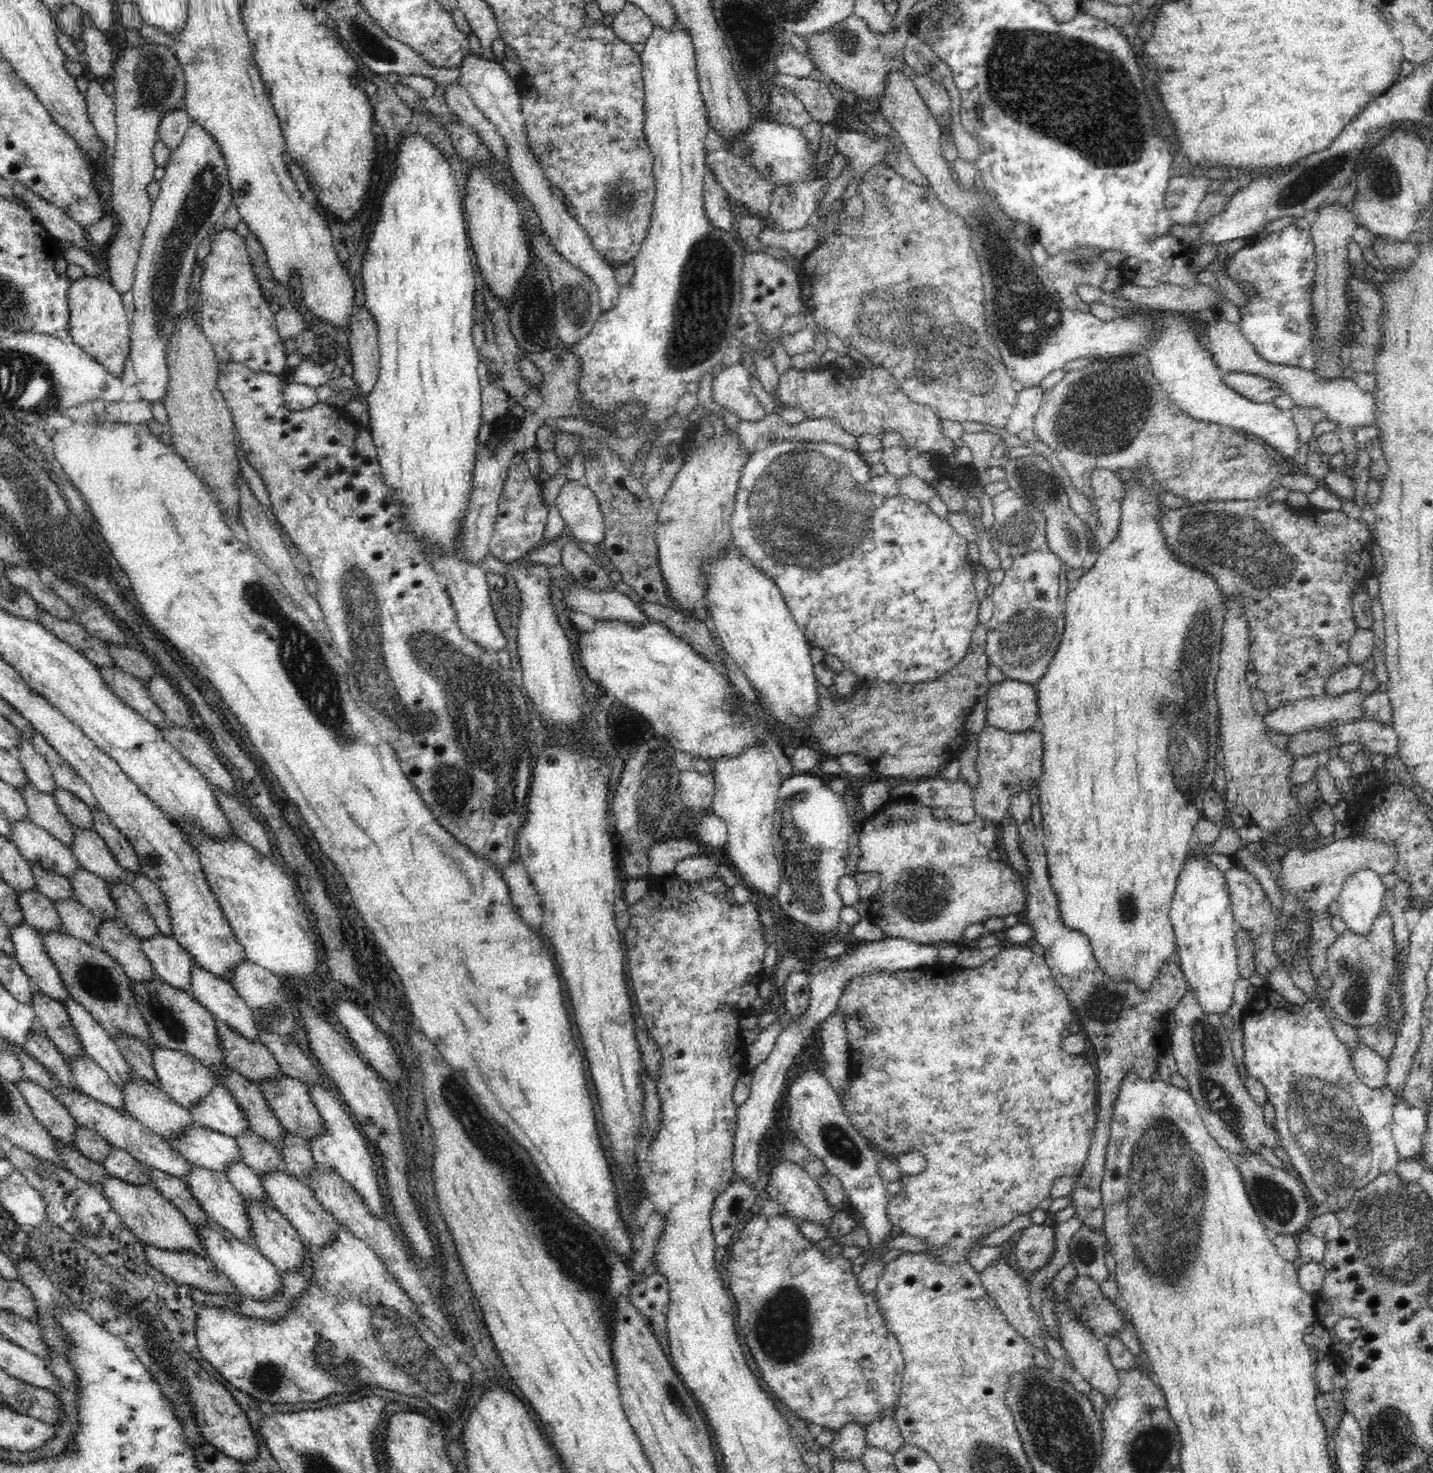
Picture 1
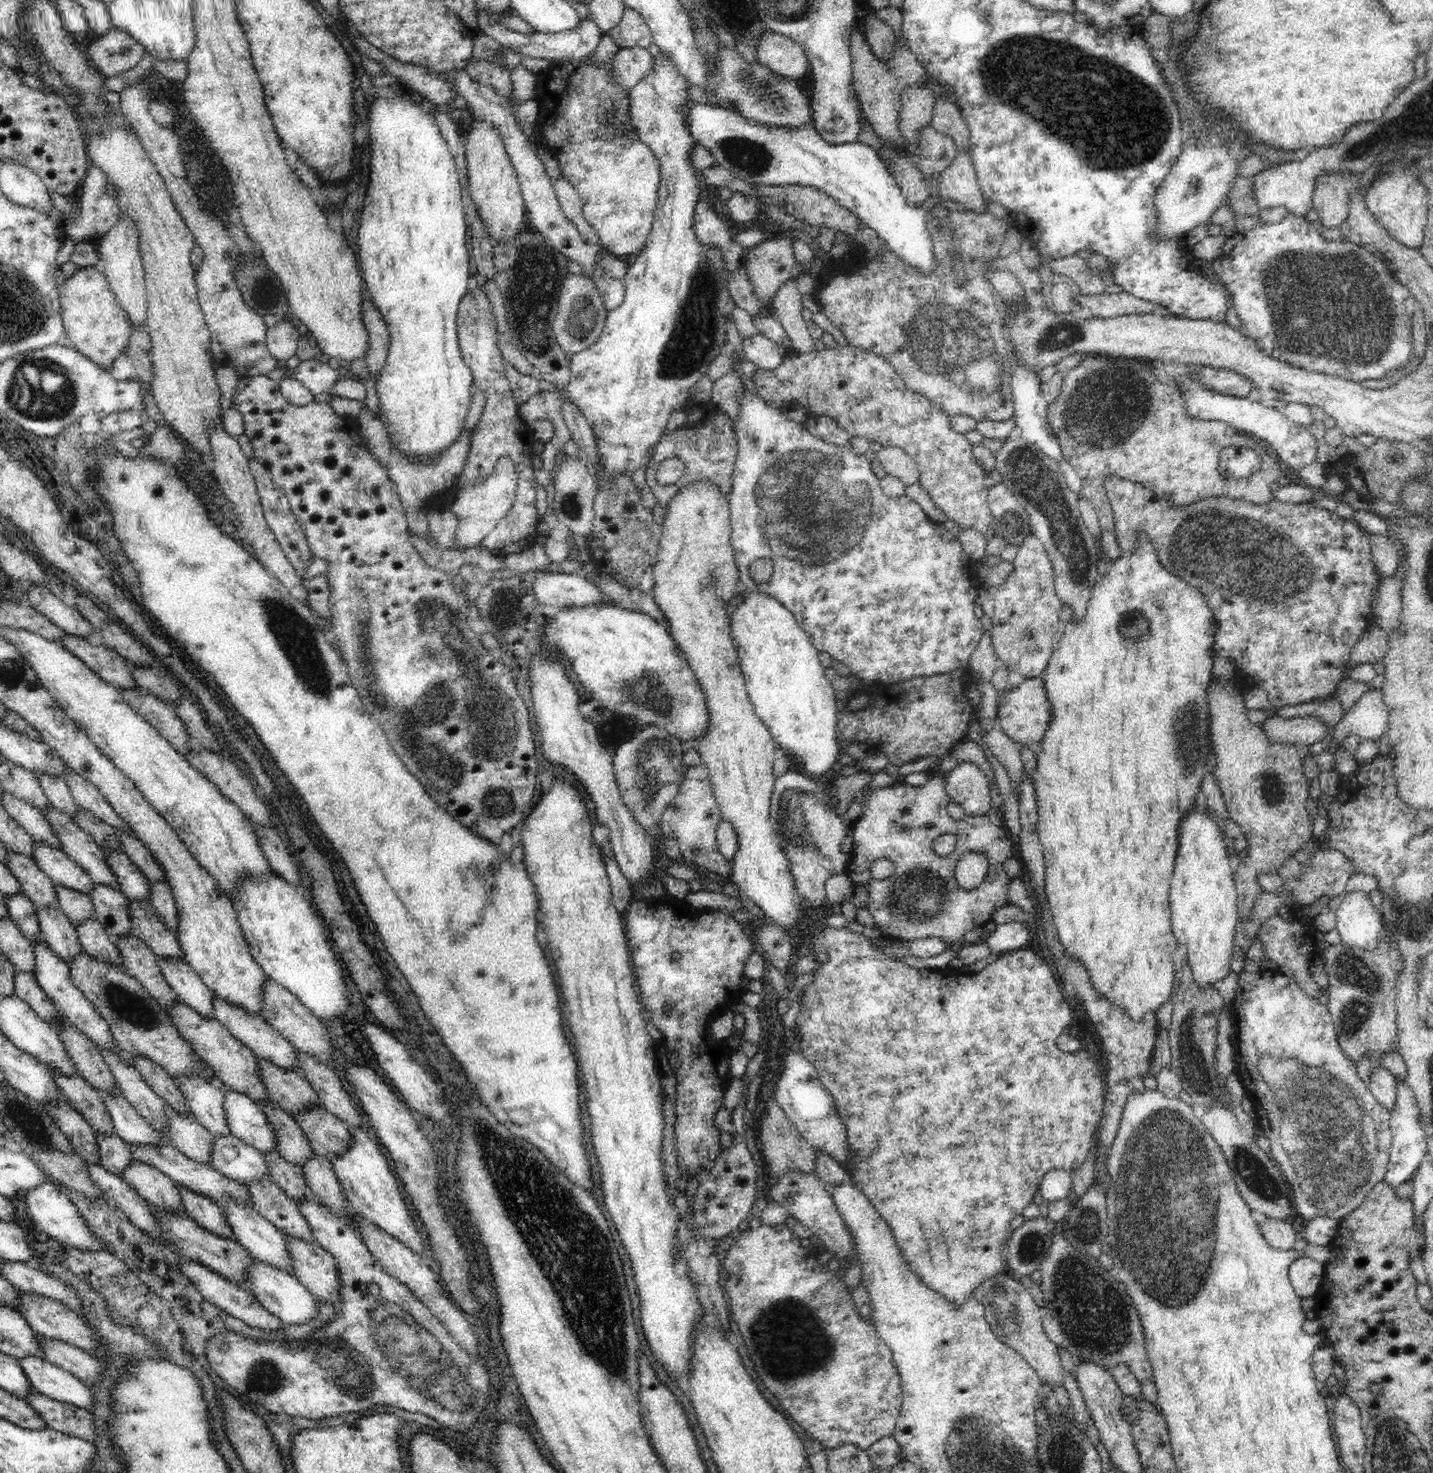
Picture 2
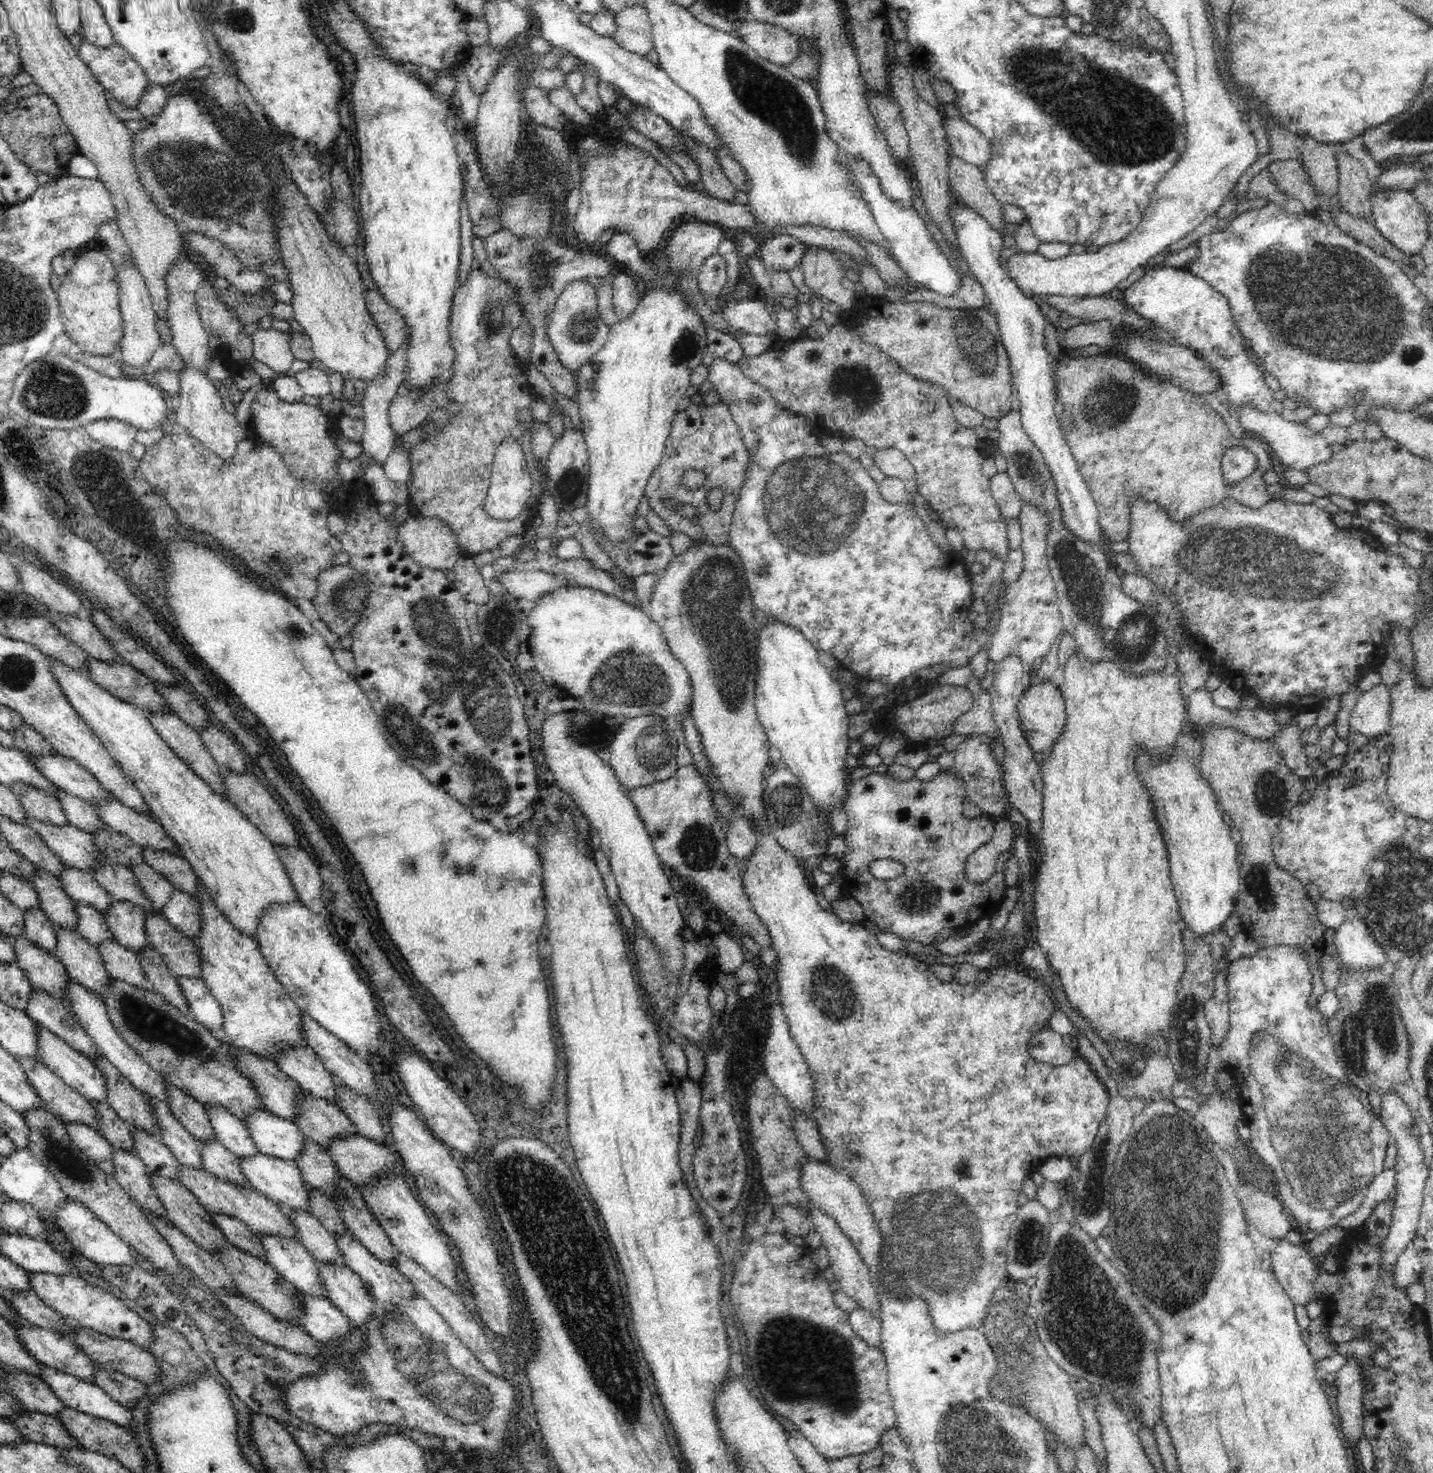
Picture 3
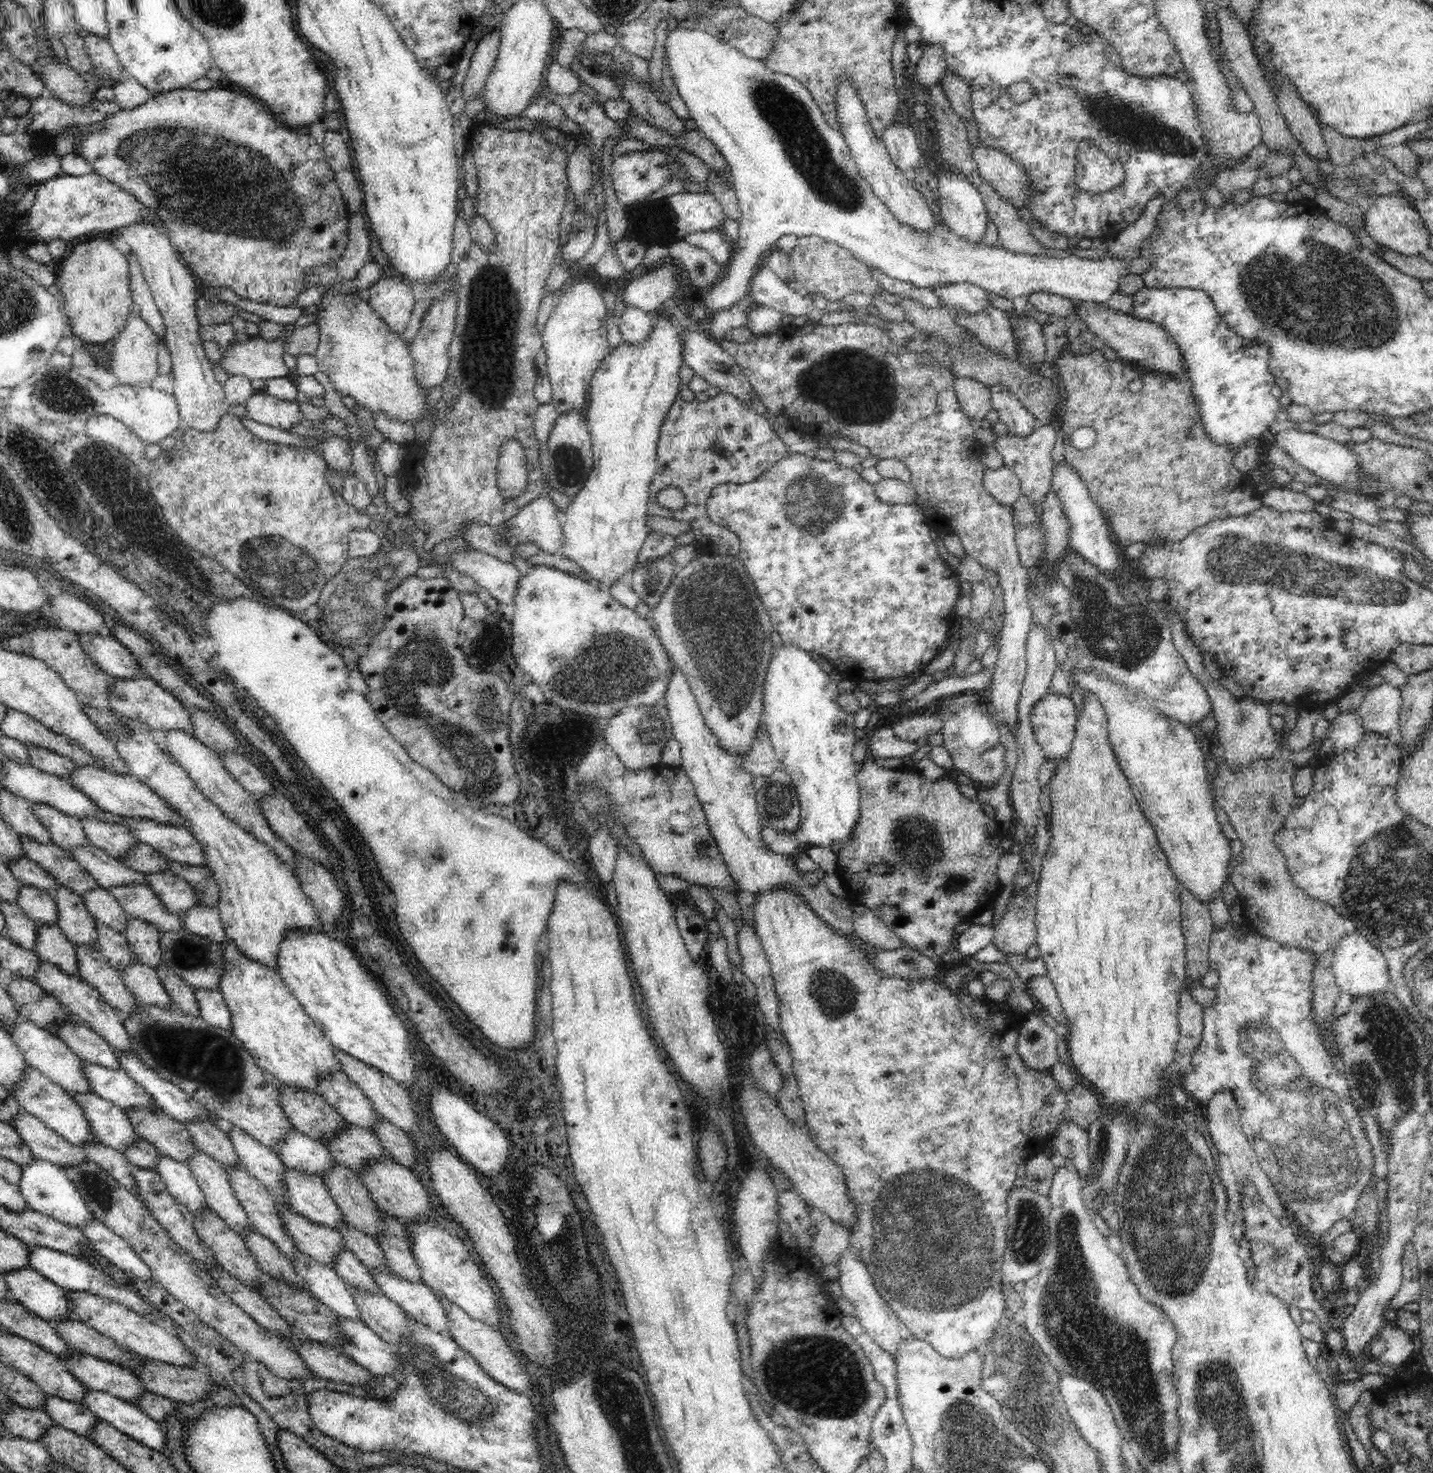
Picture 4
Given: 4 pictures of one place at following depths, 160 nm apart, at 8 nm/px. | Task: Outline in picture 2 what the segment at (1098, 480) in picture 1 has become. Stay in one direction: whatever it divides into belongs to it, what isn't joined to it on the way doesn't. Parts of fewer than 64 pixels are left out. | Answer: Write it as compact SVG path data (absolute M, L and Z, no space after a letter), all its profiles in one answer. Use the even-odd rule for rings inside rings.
M1117 476L1106 478L1104 489L1107 491L1107 498L1114 511L1114 519L1116 519L1114 534L1119 548L1125 552L1132 552L1134 546L1136 546L1138 534L1143 532L1146 536L1149 536L1150 542L1154 545L1160 564L1168 572L1185 580L1205 596L1211 610L1211 618L1213 618L1217 627L1213 642L1213 652L1216 657L1231 659L1236 665L1237 675L1252 678L1254 684L1267 693L1270 703L1276 710L1282 708L1282 706L1305 704L1333 696L1340 682L1347 678L1347 665L1350 662L1354 644L1372 626L1374 592L1376 592L1376 586L1385 579L1384 575L1380 574L1378 568L1372 563L1370 534L1358 528L1357 524L1351 519L1342 518L1335 511L1328 511L1316 499L1309 503L1304 502L1304 504L1290 504L1274 499L1266 504L1258 505L1246 501L1232 500L1226 496L1218 496L1218 498L1202 500L1196 502L1196 504L1176 506L1170 501L1157 497L1143 484Z

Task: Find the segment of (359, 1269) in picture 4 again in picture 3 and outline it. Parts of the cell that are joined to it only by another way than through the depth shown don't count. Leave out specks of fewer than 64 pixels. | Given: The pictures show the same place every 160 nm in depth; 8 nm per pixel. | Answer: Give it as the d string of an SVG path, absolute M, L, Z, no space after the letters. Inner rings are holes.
M282 1207L283 1212L292 1220L299 1235L299 1241L319 1262L344 1265L335 1236L310 1213L292 1211Z

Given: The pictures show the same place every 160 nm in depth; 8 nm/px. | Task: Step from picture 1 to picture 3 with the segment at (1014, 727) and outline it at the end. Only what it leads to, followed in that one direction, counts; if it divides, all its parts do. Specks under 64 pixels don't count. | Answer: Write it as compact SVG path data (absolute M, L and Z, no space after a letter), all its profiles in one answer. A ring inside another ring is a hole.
M1048 680L1026 688L1019 701L1017 714L1020 716L1021 730L1025 733L1033 752L1046 754L1064 733L1067 722L1064 696L1061 689Z

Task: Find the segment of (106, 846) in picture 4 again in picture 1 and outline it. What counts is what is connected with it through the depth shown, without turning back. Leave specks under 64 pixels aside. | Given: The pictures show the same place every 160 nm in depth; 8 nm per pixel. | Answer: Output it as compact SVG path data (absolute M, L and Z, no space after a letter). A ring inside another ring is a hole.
M30 738L20 740L16 755L28 777L29 784L41 792L54 794L54 790L58 787L54 781L48 761L34 749Z

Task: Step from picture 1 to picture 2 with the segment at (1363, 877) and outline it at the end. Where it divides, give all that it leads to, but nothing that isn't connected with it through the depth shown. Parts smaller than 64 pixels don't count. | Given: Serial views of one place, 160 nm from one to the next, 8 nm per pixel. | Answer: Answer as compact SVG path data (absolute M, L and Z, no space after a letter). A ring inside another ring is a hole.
M1365 891L1346 894L1337 910L1337 925L1341 942L1345 946L1372 951L1378 948L1381 914L1374 907Z

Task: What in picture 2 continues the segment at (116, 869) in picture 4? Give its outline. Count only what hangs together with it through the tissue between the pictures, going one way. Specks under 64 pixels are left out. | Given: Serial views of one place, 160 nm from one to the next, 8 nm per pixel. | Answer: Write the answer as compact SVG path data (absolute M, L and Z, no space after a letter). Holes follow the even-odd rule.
M4 792L1 804L4 805L8 814L16 819L28 834L34 837L35 841L44 842L44 845L50 846L52 849L61 850L61 842L56 831L50 827L50 822L35 806L12 796L8 792Z

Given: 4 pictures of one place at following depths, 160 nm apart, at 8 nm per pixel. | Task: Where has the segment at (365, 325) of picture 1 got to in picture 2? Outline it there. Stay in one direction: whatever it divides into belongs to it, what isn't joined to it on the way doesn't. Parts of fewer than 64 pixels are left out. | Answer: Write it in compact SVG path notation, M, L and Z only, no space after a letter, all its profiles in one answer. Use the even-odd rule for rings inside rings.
M371 300L362 301L362 321L366 325L370 347L364 360L369 368L374 382L378 378L389 354L390 329L386 325L386 319L378 311L378 307Z

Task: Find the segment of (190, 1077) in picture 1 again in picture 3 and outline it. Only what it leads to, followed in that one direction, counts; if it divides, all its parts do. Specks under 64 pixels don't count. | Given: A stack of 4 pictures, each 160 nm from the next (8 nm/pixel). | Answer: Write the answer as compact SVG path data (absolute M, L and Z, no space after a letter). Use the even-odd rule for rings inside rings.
M219 1104L204 1106L208 1121L212 1123L215 1139L237 1157L246 1158L258 1154L258 1147L254 1145L248 1133L248 1127L239 1118L230 1114Z

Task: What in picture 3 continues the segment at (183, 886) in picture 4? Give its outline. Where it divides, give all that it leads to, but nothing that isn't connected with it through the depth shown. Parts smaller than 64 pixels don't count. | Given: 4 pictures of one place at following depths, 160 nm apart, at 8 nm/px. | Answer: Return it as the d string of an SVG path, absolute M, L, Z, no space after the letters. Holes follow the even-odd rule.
M146 863L134 864L134 866L130 866L130 869L136 875L136 881L138 881L144 895L150 899L152 908L160 910L168 904L170 896L177 889L172 881L168 881L166 877L162 876L162 873L156 872Z

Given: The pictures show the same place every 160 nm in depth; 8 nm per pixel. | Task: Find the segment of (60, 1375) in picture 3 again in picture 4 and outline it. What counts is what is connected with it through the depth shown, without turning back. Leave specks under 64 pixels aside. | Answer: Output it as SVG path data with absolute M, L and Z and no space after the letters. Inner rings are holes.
M88 1390L81 1404L86 1405L100 1421L111 1424L136 1442L161 1453L168 1452L166 1431L138 1405L99 1390Z

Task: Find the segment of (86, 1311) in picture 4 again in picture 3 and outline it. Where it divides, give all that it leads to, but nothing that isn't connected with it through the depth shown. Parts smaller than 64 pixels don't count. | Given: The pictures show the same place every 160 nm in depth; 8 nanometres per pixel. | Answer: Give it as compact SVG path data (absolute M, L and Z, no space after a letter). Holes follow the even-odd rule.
M30 1273L30 1290L36 1292L42 1302L54 1307L57 1312L78 1326L112 1338L133 1342L142 1349L148 1348L154 1342L152 1325L144 1321L122 1298L105 1290L102 1284L94 1279L86 1282L78 1275L56 1276L50 1273Z

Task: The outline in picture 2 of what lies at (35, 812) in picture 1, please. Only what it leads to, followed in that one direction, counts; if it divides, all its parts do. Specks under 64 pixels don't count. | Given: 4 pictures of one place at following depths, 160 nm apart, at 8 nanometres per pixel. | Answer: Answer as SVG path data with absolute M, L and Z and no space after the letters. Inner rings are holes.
M48 806L42 815L56 831L62 852L79 864L95 884L118 889L116 875L108 865L105 852L85 830L74 822L74 818L58 812L52 806Z

